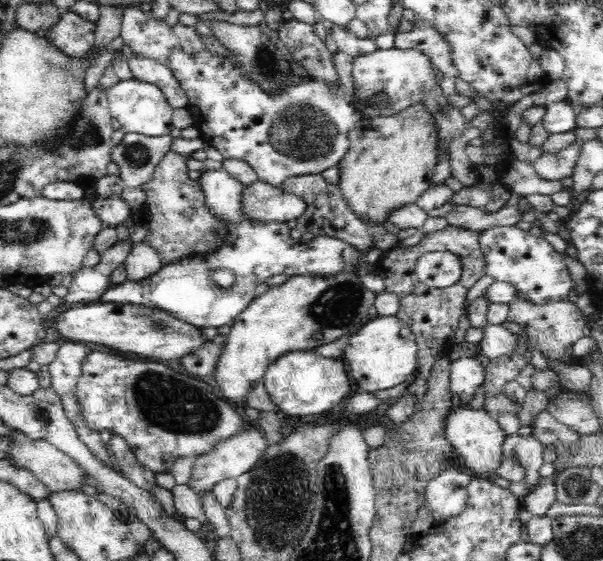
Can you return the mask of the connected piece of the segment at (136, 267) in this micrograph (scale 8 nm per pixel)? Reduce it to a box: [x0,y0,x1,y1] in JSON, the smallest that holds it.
[123,242,162,282]

